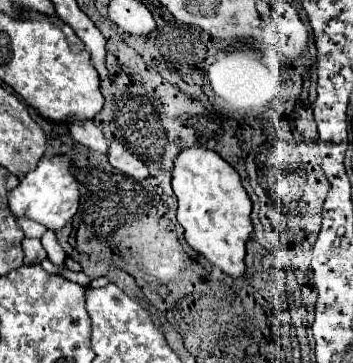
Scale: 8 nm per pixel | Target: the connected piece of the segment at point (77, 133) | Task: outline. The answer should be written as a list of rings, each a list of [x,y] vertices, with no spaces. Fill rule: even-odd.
[[[76,121],[70,125],[70,135],[74,137],[76,143],[96,151],[96,153],[106,153],[108,151],[108,143],[102,135],[102,131],[94,125],[94,121]]]

